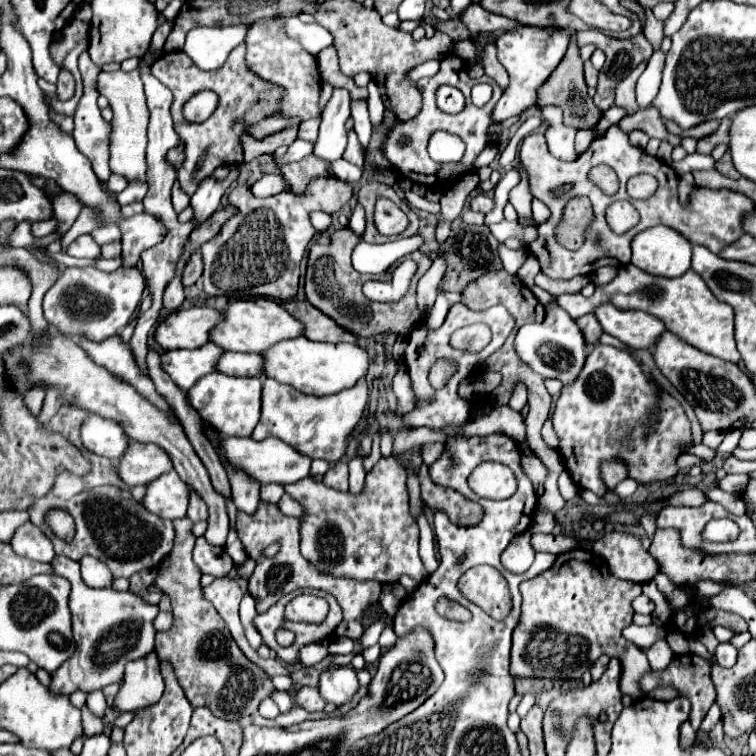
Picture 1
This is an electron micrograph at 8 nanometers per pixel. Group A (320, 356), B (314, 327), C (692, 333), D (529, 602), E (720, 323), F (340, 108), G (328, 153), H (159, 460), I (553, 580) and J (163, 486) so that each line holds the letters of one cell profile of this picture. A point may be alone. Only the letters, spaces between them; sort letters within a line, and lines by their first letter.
A
B
C E
D I
F G
H
J

